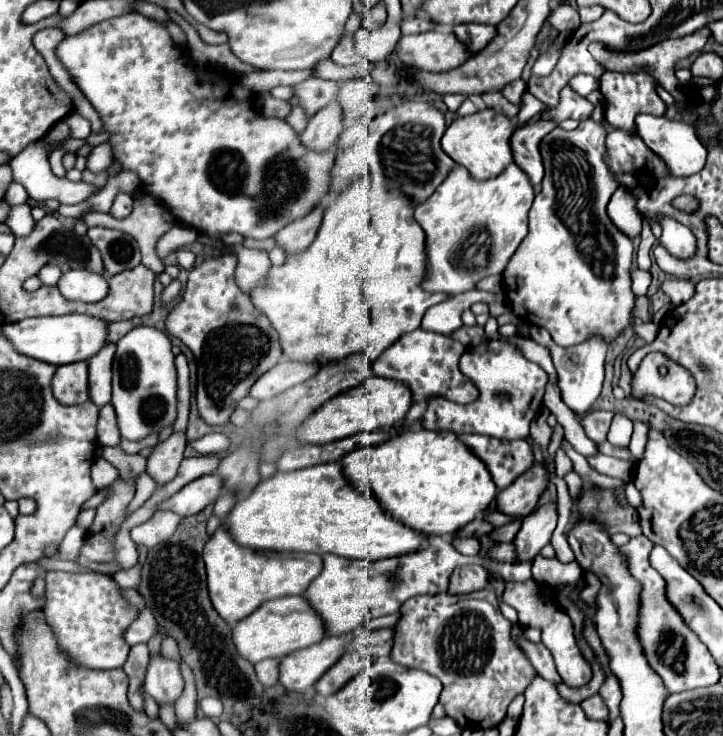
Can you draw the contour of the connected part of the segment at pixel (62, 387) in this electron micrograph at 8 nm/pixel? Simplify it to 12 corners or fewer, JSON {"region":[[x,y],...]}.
{"region":[[87,363],[57,367],[51,389],[61,405],[89,399]]}

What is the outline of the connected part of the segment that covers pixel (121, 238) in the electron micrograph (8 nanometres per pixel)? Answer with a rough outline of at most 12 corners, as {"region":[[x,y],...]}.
{"region":[[91,227],[107,275],[141,263],[139,245],[115,229]]}

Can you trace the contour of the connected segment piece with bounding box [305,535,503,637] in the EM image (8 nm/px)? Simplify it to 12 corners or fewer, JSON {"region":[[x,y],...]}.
{"region":[[439,537],[409,555],[323,555],[305,591],[327,637],[443,593],[465,557]]}

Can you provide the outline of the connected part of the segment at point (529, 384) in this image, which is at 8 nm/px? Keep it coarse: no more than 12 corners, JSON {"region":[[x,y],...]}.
{"region":[[513,343],[467,347],[469,405],[429,397],[425,429],[527,439],[547,373]]}

